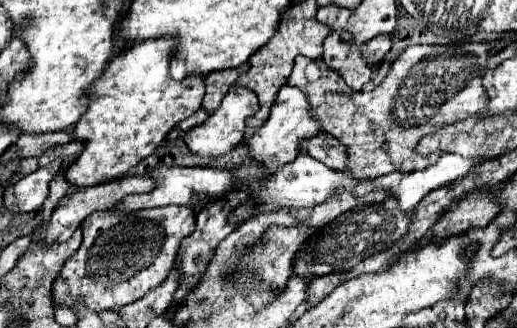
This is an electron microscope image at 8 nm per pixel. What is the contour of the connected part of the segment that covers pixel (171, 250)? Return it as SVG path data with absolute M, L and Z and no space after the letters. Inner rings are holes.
M168 205L158 209L140 209L140 211L118 211L118 209L104 209L96 211L82 223L84 241L80 249L66 261L64 269L60 271L60 277L54 281L54 301L60 305L72 307L72 297L84 297L86 307L90 311L118 311L120 307L138 301L144 297L150 289L160 285L170 269L176 263L176 255L180 251L180 243L184 237L188 237L196 227L196 213L190 205Z

